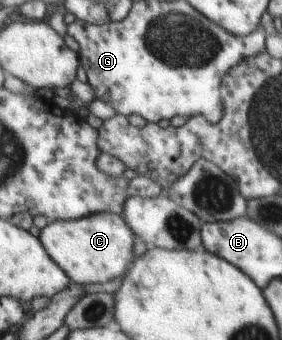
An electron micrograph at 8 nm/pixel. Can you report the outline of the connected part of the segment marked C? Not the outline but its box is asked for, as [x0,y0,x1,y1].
[37,212,134,285]

